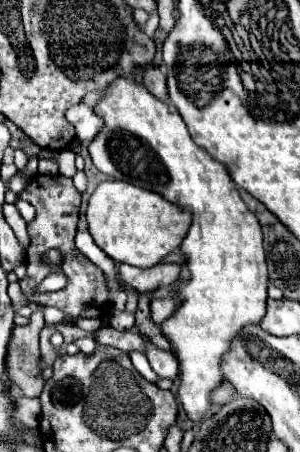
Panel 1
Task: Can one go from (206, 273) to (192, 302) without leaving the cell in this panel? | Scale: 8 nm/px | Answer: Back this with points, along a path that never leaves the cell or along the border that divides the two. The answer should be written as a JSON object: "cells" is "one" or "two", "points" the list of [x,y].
{"cells":"one","points":[[195,292]]}

